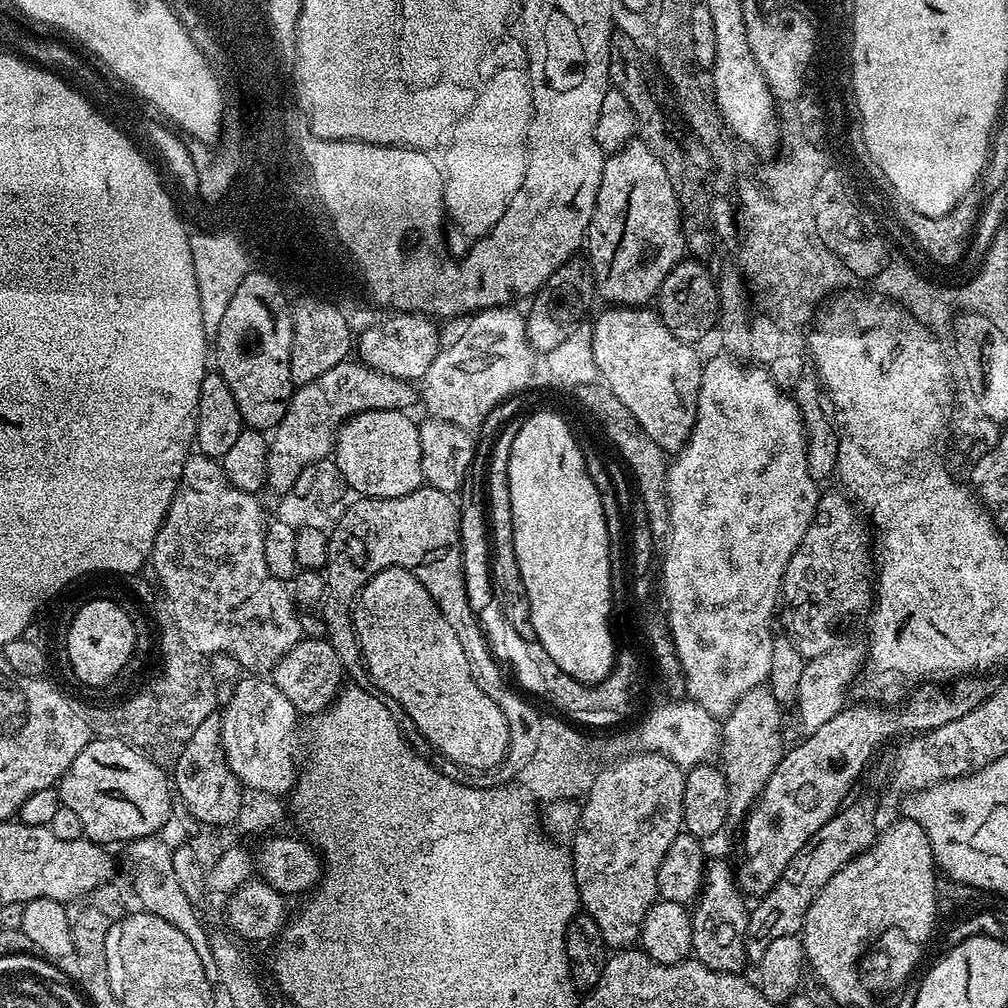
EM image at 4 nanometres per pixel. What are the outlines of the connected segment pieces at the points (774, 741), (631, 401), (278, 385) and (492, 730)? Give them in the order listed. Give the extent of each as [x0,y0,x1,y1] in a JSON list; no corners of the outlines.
[[722,683,786,822],[590,306,702,454],[214,270,292,430],[352,568,510,770]]

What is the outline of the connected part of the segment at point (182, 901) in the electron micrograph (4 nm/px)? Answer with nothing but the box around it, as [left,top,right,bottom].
[126,836,220,986]

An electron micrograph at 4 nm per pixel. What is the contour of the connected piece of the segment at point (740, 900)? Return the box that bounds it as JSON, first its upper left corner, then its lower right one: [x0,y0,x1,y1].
[692,860,749,973]

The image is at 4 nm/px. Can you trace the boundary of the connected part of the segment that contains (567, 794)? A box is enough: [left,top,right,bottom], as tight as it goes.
[518,720,597,802]

